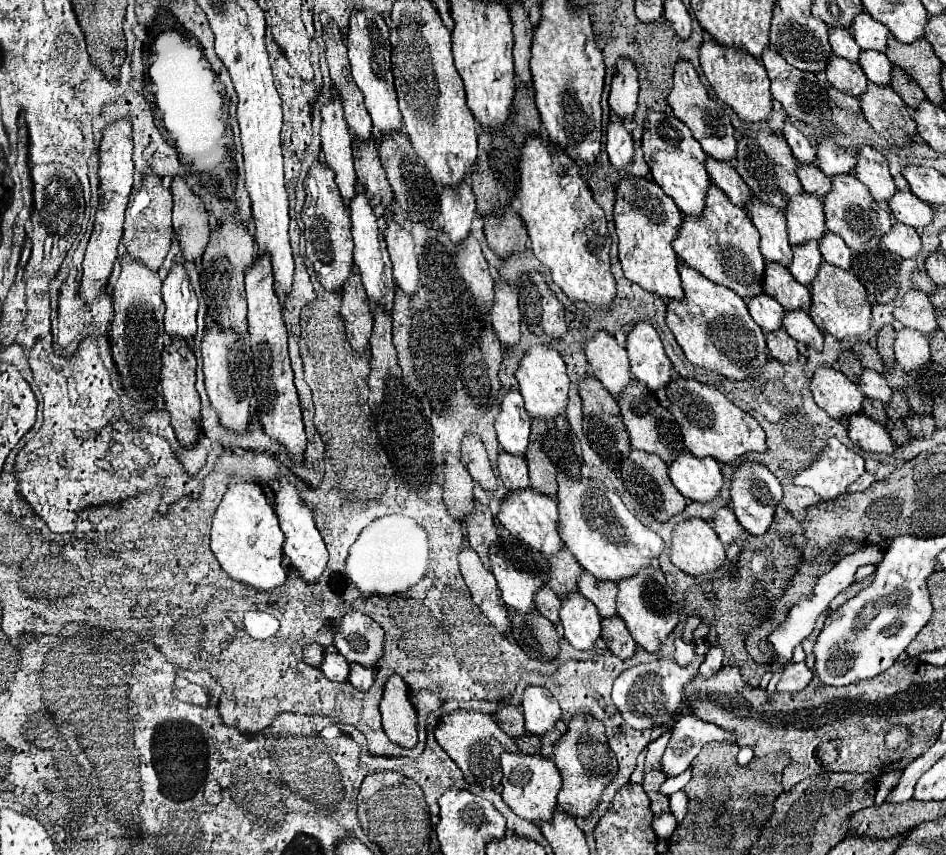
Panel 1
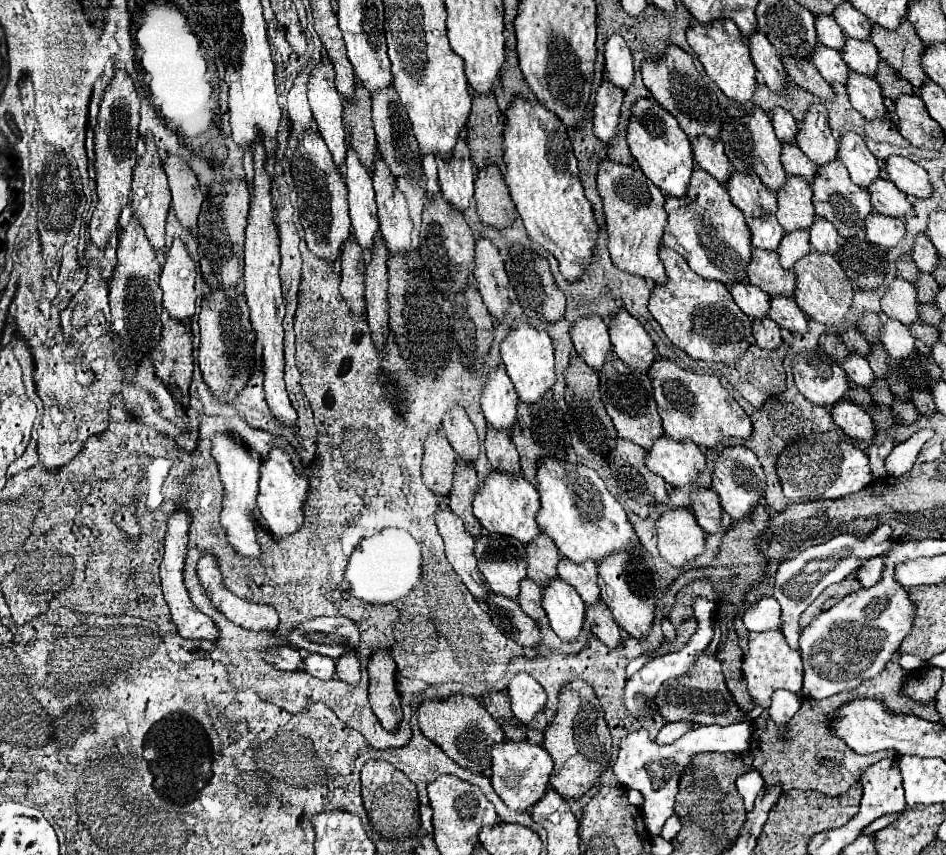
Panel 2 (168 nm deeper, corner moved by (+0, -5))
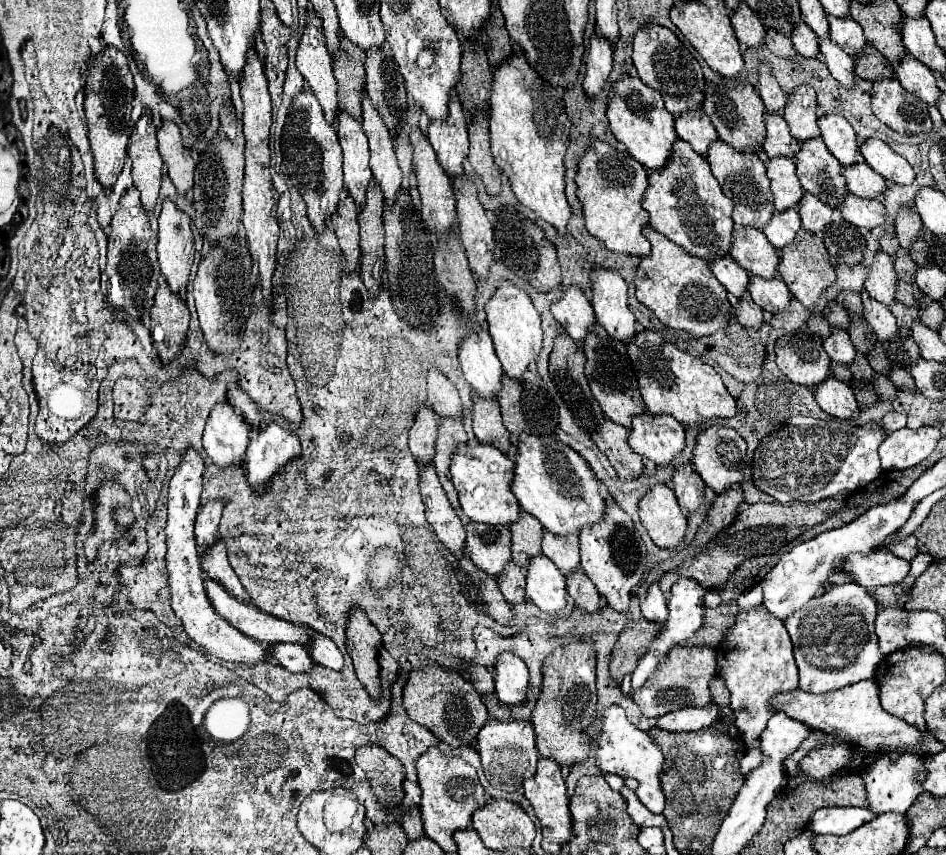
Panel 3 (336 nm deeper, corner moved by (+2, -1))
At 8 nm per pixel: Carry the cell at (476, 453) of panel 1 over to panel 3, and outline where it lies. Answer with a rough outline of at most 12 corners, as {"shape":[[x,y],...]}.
{"shape":[[429,374],[429,404],[441,418],[463,420],[457,388]]}

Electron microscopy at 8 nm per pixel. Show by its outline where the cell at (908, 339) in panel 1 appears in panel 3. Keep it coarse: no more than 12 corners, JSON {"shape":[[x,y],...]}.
{"shape":[[873,298],[863,302],[863,316],[881,342],[897,336],[889,306]]}

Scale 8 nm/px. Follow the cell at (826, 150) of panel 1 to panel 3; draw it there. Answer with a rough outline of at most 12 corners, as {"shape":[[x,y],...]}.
{"shape":[[799,86],[783,118],[797,142],[819,138],[817,96]]}

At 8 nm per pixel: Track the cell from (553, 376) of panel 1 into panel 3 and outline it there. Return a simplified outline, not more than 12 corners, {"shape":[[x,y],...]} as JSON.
{"shape":[[503,282],[485,306],[503,372],[521,380],[543,348],[531,298]]}

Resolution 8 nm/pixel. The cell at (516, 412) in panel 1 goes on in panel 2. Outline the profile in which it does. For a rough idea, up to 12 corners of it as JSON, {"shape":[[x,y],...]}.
{"shape":[[505,366],[491,368],[481,410],[497,430],[517,422],[517,392]]}

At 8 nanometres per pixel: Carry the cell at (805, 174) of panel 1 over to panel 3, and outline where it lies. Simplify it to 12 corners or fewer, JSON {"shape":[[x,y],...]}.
{"shape":[[765,114],[769,158],[793,158],[799,142],[783,116]]}

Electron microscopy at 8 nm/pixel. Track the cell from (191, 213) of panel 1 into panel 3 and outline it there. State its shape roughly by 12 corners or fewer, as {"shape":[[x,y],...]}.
{"shape":[[163,122],[159,152],[167,176],[185,196],[193,188],[195,160],[179,128]]}

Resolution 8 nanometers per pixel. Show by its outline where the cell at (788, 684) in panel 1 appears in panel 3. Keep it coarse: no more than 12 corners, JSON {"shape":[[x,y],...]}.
{"shape":[[739,612],[717,650],[735,726],[751,744],[771,698],[797,688],[785,624]]}

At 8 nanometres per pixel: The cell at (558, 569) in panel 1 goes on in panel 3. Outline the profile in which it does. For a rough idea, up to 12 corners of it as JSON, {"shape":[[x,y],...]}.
{"shape":[[527,512],[511,530],[513,562],[541,556],[543,526]]}

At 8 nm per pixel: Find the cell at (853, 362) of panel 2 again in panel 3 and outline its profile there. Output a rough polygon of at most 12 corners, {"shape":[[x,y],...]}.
{"shape":[[831,330],[823,340],[833,362],[851,364],[855,348],[845,330]]}

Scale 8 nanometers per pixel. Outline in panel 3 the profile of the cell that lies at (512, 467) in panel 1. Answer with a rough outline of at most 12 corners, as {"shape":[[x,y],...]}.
{"shape":[[473,396],[473,432],[481,444],[509,452],[495,400]]}

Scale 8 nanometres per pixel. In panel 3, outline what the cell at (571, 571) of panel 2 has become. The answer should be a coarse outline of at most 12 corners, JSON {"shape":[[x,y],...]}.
{"shape":[[543,532],[543,554],[561,570],[579,570],[579,538]]}

